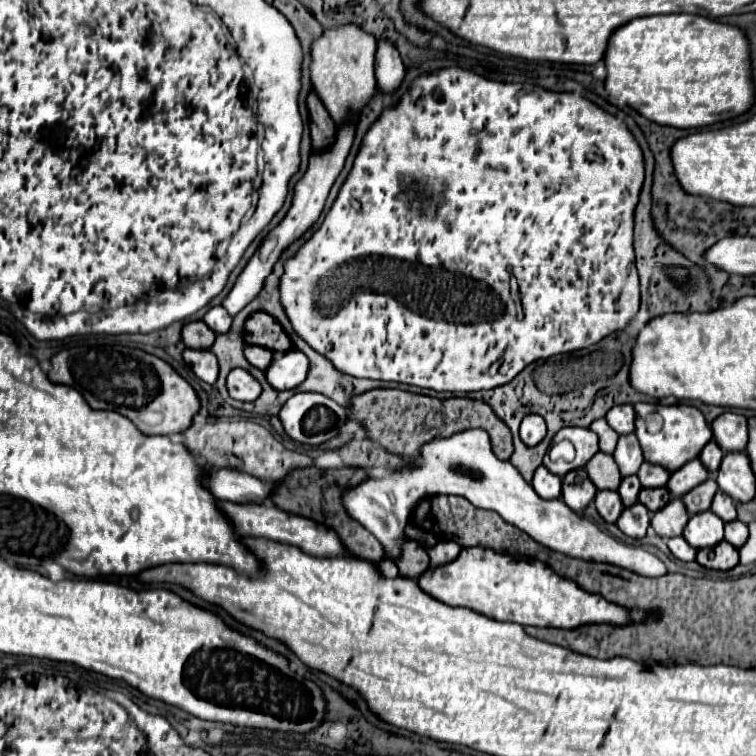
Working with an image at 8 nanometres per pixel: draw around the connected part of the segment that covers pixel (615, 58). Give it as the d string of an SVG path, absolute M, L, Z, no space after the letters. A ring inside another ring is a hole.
M670 13L638 17L614 29L608 37L602 63L606 65L604 91L618 103L638 111L648 121L680 129L712 125L744 113L754 103L750 83L748 41L738 27L724 25L700 15Z

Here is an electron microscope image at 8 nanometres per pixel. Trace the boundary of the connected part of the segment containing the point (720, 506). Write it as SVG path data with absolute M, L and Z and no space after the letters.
M722 491L716 493L710 509L712 509L724 523L730 523L730 521L736 519L736 505L734 505L734 501L732 501L726 493L722 493Z

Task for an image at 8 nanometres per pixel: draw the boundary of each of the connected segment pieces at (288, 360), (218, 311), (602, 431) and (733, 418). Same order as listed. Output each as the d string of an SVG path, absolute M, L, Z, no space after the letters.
M292 349L282 357L280 355L274 357L270 367L266 369L266 377L274 389L284 391L298 387L306 379L308 371L310 371L310 359L300 351Z
M212 307L206 315L204 315L204 323L210 325L212 331L216 333L226 333L232 325L232 317L226 313L224 307Z
M598 419L598 421L594 421L594 425L590 425L590 429L600 437L600 451L602 453L614 453L616 441L618 441L618 433L608 425L608 421L606 419Z
M722 413L712 421L712 433L714 433L714 441L720 445L724 453L744 451L748 441L746 417L736 413Z

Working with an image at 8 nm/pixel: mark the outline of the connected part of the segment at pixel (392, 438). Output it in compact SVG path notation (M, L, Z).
M374 389L352 399L352 411L348 413L348 417L366 429L368 439L380 441L386 451L398 457L416 459L418 449L424 443L430 443L434 439L446 439L458 431L476 429L476 427L484 429L490 435L492 451L498 459L508 459L512 455L510 429L494 415L490 405L468 397L436 399L400 389Z

